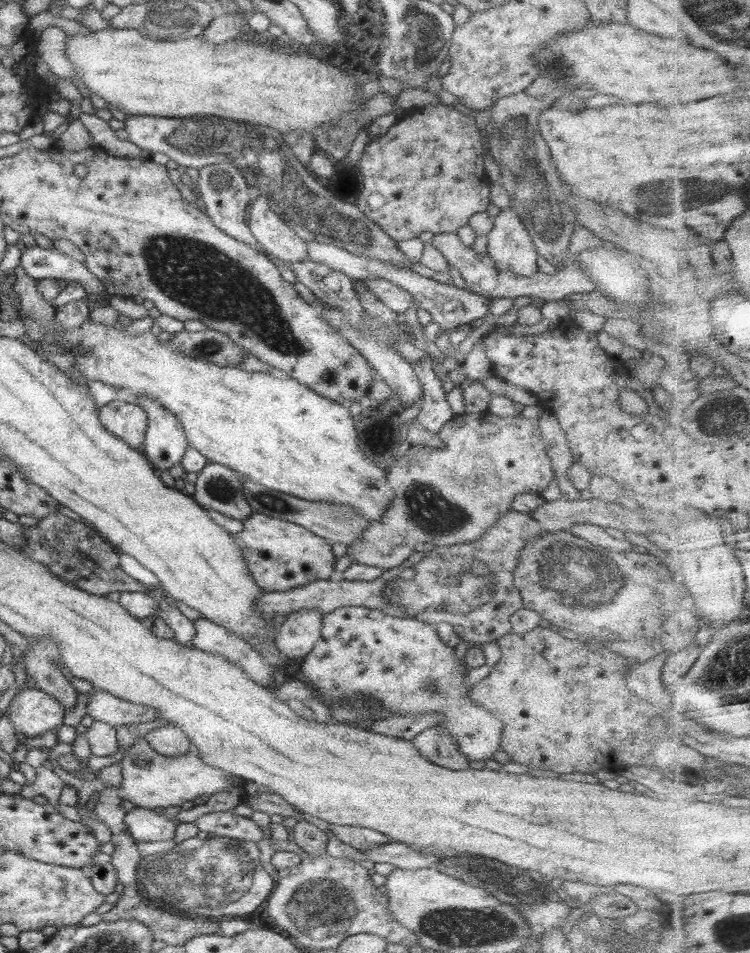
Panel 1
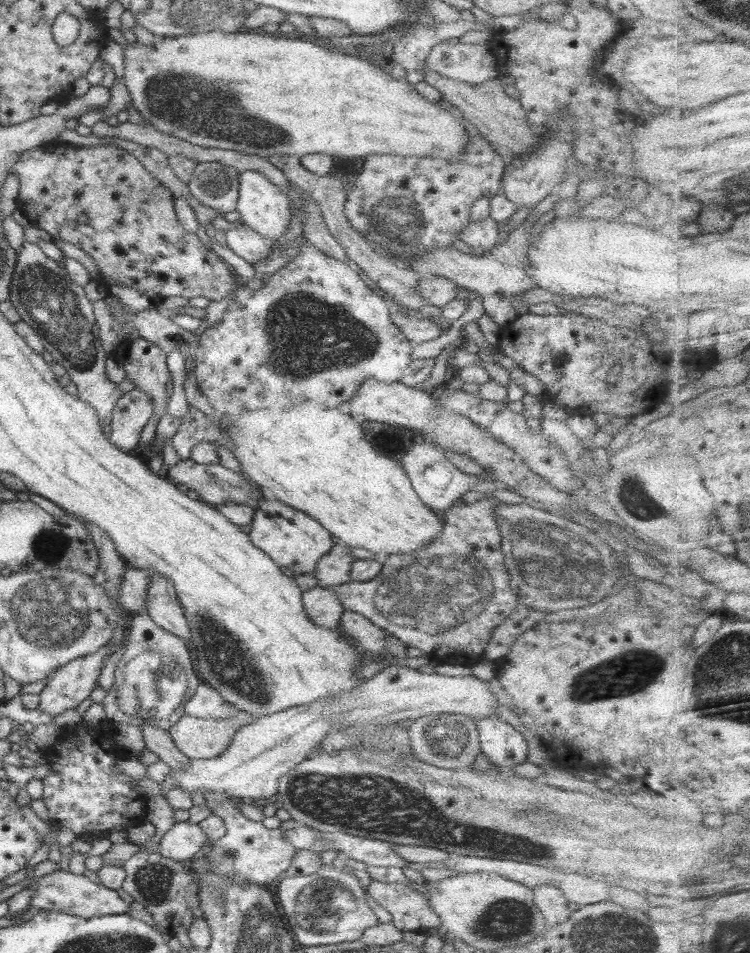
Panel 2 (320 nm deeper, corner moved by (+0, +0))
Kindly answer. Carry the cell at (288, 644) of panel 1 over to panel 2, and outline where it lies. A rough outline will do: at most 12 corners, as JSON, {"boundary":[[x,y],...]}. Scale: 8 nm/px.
{"boundary":[[331,588],[302,593],[306,614],[336,629],[345,608]]}

